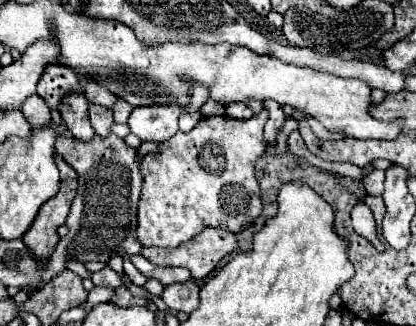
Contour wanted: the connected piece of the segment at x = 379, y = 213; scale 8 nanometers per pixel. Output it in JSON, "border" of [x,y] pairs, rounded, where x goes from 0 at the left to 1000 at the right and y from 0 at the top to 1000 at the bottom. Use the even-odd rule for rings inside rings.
{"border":[[[882,598],[873,617],[877,617],[882,629],[892,623],[892,647],[897,647],[897,660],[901,660],[901,684],[906,684],[906,727],[921,739],[921,715],[916,715],[916,672],[921,672],[921,653],[925,653],[921,610],[916,610],[916,604],[892,604],[892,598]]]}

